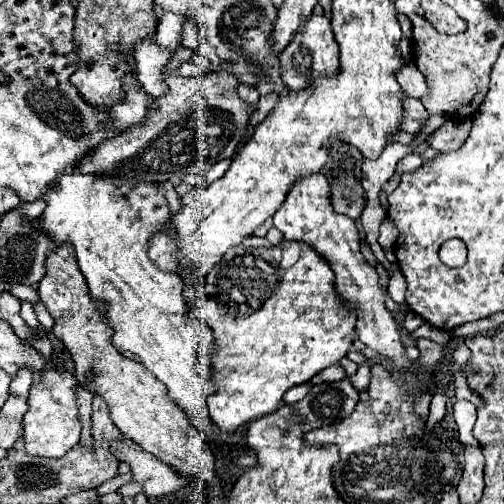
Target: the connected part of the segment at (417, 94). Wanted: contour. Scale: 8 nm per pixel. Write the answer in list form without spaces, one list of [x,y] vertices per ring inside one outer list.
[[[404,64],[404,68],[400,70],[400,76],[396,76],[396,78],[400,80],[400,86],[404,88],[406,96],[420,100],[422,96],[428,94],[428,84],[426,84],[424,76],[420,76],[416,66],[410,68],[410,64]]]

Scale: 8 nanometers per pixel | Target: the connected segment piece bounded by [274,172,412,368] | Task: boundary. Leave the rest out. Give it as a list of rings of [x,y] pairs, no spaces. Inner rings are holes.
[[[320,172],[300,176],[292,184],[284,204],[274,216],[274,226],[284,234],[286,240],[302,240],[314,246],[318,252],[322,252],[322,256],[330,262],[336,274],[336,290],[344,300],[348,300],[356,308],[358,338],[366,346],[384,354],[394,366],[410,368],[412,362],[404,354],[396,322],[384,306],[384,298],[378,284],[378,272],[360,254],[360,230],[352,218],[334,212],[330,198],[330,184]]]

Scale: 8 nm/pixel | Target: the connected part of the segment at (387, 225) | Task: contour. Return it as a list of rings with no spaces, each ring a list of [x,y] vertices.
[[[388,216],[388,218],[380,224],[380,238],[378,238],[378,242],[380,242],[382,248],[390,248],[390,246],[394,246],[397,238],[398,228],[396,228],[396,222]]]

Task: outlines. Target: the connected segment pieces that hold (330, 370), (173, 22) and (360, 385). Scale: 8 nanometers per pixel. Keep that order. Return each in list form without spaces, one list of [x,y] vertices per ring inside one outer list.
[[[330,366],[314,376],[314,378],[310,380],[310,385],[313,386],[324,382],[336,382],[347,377],[348,375],[341,366]]]
[[[162,12],[158,20],[158,30],[156,30],[156,42],[170,50],[172,54],[180,48],[180,34],[182,34],[182,24],[184,16],[174,14],[174,12]]]
[[[360,365],[358,367],[357,373],[349,376],[349,378],[358,392],[365,392],[366,390],[368,390],[368,386],[370,384],[370,367],[368,365]]]

